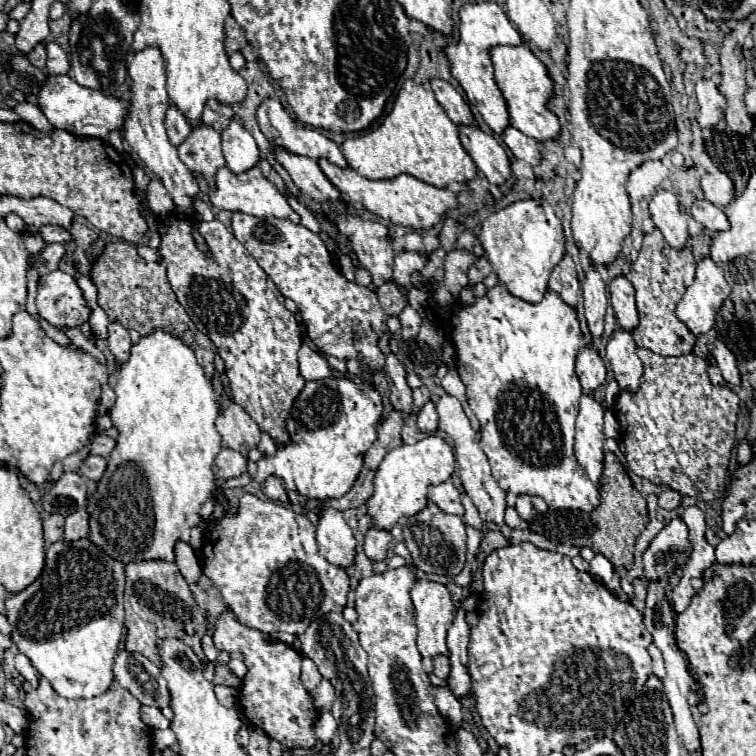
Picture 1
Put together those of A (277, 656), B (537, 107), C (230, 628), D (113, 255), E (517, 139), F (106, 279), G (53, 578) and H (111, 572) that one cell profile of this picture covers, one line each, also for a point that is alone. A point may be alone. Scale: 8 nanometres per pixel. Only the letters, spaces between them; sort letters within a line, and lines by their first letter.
A C
B
D F
E
G H

